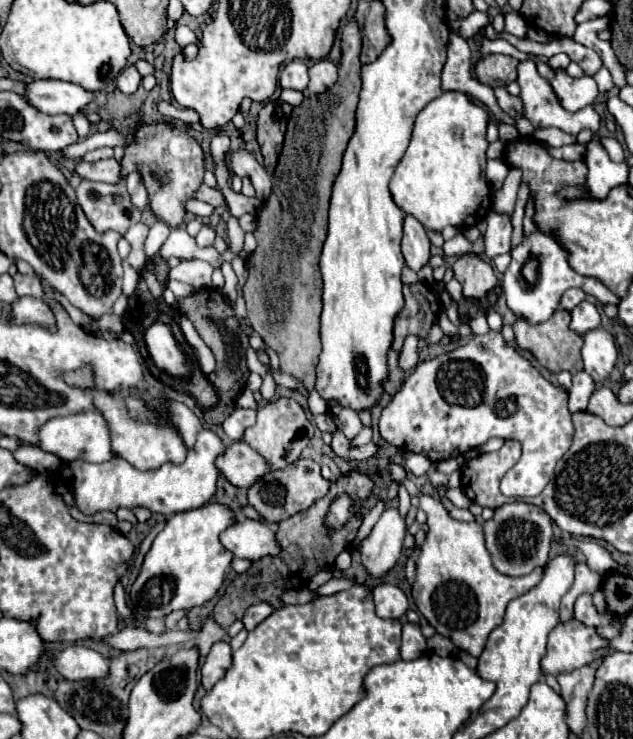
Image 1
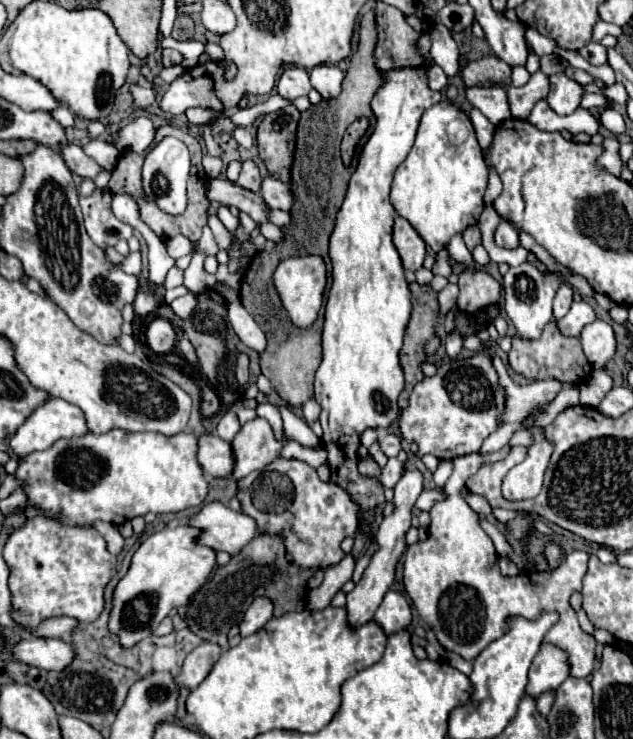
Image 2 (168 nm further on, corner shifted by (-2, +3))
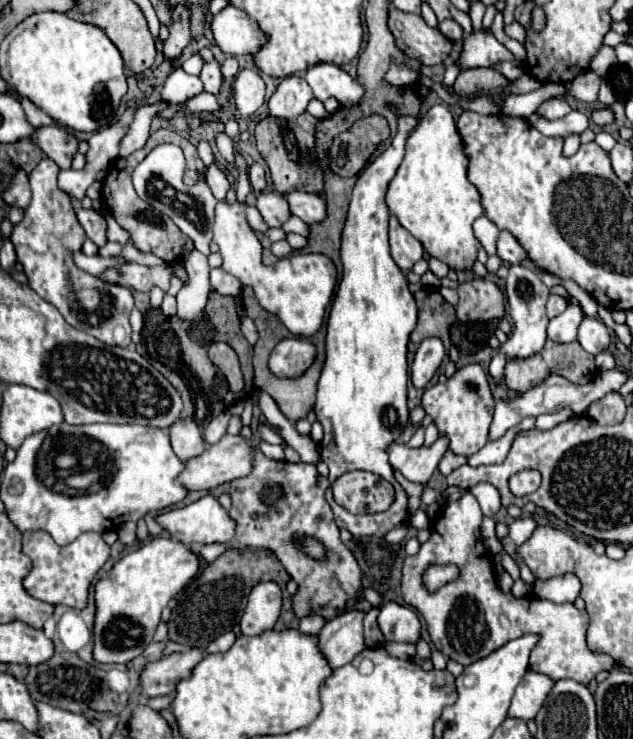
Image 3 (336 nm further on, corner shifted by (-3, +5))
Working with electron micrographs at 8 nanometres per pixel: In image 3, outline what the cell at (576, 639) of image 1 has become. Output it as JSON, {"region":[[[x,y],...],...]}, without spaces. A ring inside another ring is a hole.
{"region":[[[529,670],[515,690],[507,716],[529,722],[531,718],[537,716],[537,712],[543,706],[551,688],[553,688],[553,680],[549,676]]]}

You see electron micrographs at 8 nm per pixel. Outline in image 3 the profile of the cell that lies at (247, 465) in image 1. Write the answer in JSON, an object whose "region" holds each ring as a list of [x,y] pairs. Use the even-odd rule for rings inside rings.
{"region":[[[193,418],[173,422],[169,426],[169,438],[171,438],[171,448],[183,462],[193,456],[199,456],[205,450],[201,428]]]}

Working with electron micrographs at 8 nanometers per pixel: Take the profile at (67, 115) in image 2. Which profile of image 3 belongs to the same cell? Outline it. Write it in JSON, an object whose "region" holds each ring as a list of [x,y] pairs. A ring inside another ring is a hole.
{"region":[[[21,100],[21,106],[23,106],[23,110],[25,110],[25,114],[27,114],[27,122],[31,122],[31,126],[51,126],[51,124],[55,124],[45,112],[41,112],[31,100]]]}

